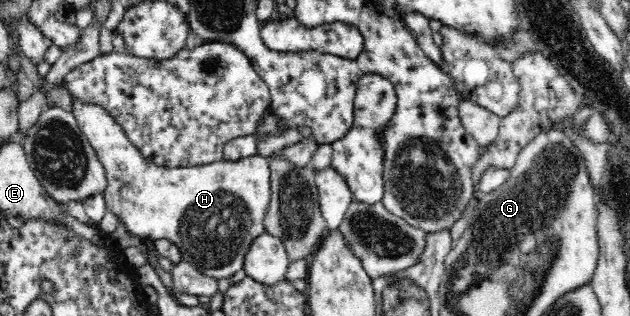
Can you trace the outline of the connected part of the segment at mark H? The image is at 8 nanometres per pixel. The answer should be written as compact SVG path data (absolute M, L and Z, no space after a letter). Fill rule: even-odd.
M74 99L73 114L106 170L109 186L104 192L104 198L107 209L118 217L130 233L143 240L167 239L175 243L181 250L183 260L199 273L216 280L230 277L244 267L244 259L251 242L265 230L263 223L272 193L268 158L257 153L235 160L212 161L205 165L159 167L140 156L128 143L123 130L107 116L105 110L81 104Z

